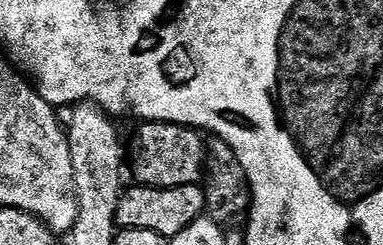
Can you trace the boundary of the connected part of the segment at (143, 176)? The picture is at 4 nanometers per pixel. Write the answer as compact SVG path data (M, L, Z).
M143 122L140 127L135 134L135 143L129 146L129 166L135 169L136 183L157 188L177 188L196 184L202 179L205 173L205 138L198 129L178 126L172 122Z

